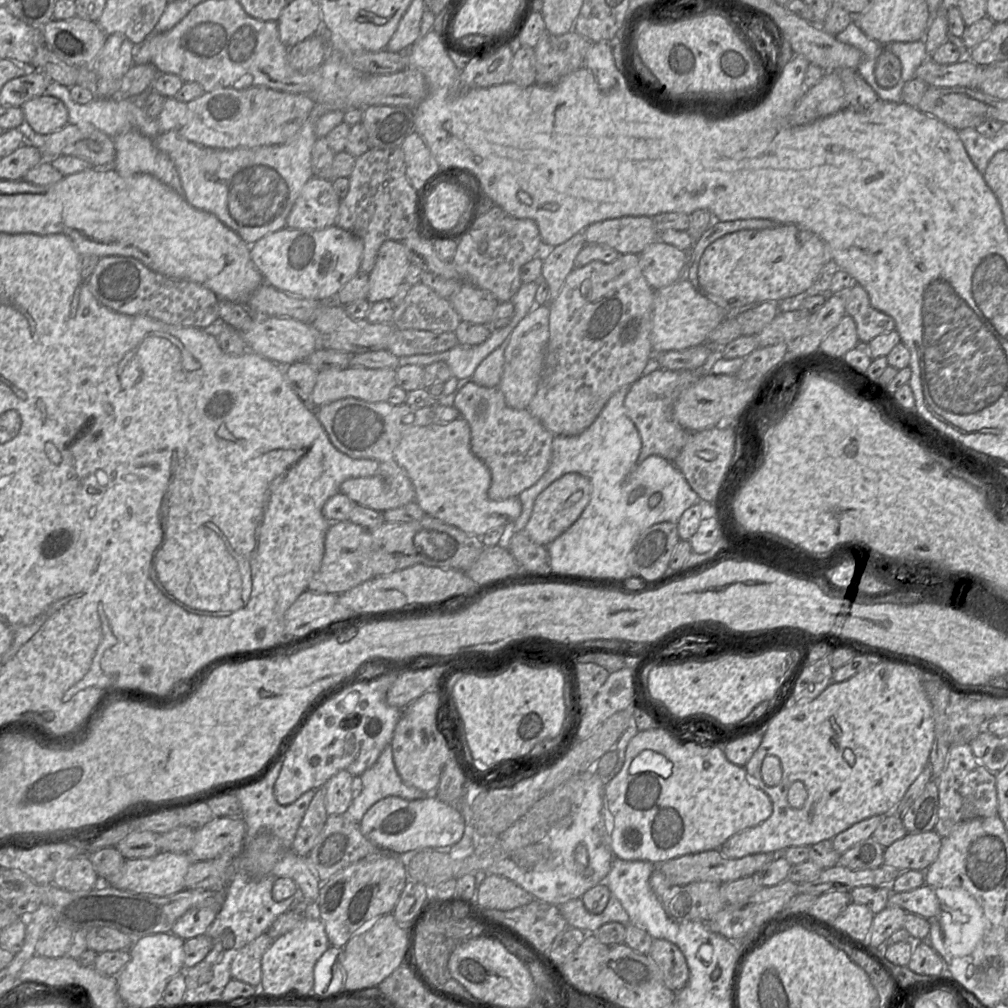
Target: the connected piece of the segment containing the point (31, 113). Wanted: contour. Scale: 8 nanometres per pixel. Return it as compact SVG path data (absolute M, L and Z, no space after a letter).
M43 94L33 97L22 106L27 142L39 145L41 138L60 130L68 124L68 110L58 98Z

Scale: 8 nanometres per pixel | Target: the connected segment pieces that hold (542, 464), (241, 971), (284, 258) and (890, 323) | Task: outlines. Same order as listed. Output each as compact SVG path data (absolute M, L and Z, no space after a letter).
M470 379L457 391L451 405L469 424L471 450L491 473L490 500L518 497L547 471L552 459L554 435L528 409L509 407L499 386L483 387Z
M265 932L242 947L231 962L231 978L260 987L261 959L273 940Z
M336 225L324 229L284 227L250 246L251 259L264 281L291 296L335 301L340 289L360 270L364 243Z
M856 283L846 291L846 314L854 319L861 342L869 343L876 336L896 328L894 319L875 309L867 291Z

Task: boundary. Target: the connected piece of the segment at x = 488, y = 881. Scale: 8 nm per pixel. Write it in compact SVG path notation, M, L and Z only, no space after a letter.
M488 874L476 891L476 903L483 909L513 910L534 901L532 894L515 882Z

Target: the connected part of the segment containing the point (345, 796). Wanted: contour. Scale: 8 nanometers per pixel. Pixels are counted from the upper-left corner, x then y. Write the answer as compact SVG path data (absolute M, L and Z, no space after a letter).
M341 770L333 775L325 784L325 808L328 815L345 814L352 797L352 780L353 775Z

